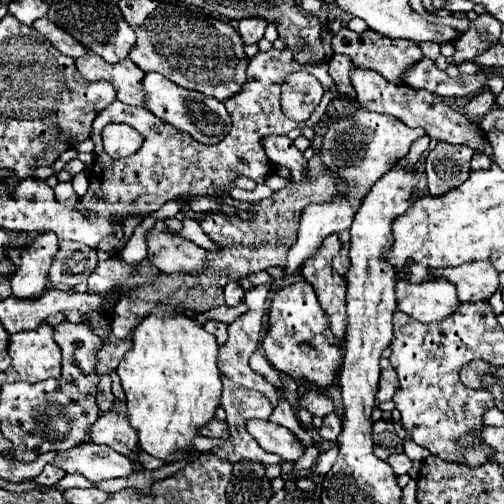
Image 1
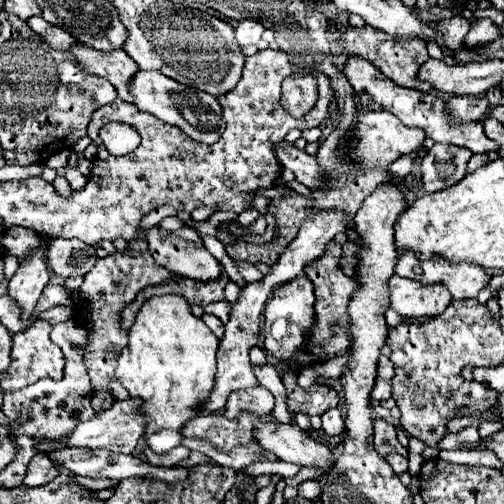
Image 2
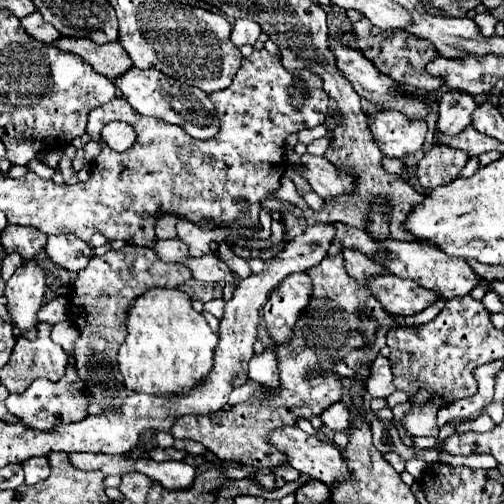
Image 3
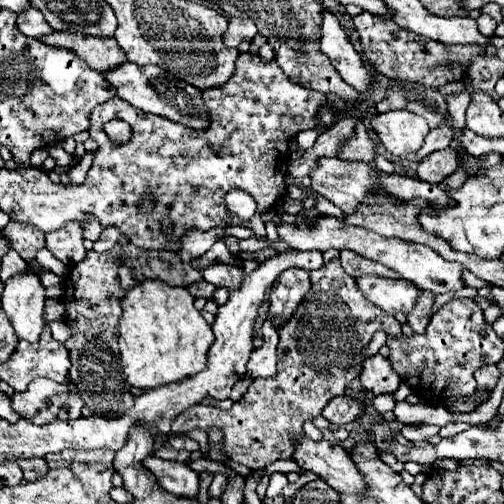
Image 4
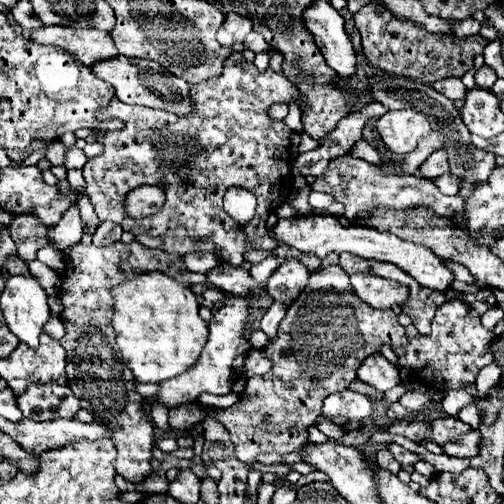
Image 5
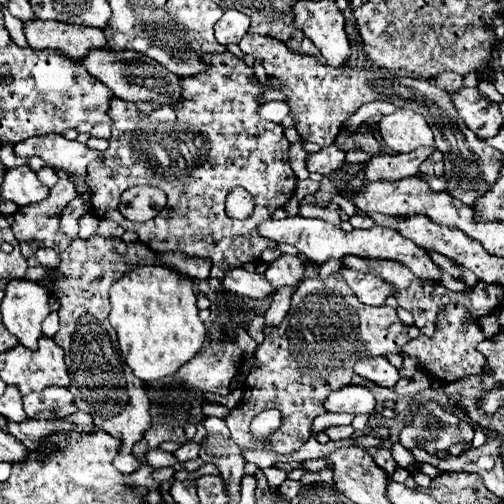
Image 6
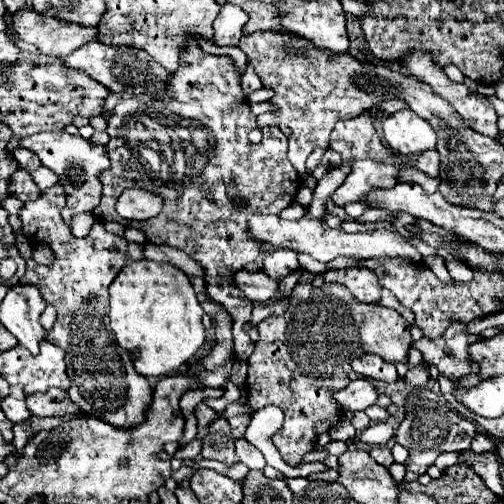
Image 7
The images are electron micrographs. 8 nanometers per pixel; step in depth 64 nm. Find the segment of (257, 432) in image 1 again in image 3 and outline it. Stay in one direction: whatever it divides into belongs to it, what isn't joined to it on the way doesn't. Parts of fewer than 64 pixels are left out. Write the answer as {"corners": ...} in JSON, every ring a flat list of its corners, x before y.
{"corners":[[284,426,284,428,272,430,272,436,268,436,268,442,288,456,288,464,292,468,296,468,298,472,308,474,310,478,316,478,316,480,320,480,324,484,330,484,330,486,348,478,348,466,344,462,344,456,340,454,340,448,330,444,330,442,322,442,314,436,308,436,298,426]]}

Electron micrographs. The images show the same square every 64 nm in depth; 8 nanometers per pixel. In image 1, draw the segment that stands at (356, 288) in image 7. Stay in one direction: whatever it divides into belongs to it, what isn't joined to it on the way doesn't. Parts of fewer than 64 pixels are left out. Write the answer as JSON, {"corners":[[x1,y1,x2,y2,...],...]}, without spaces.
{"corners":[[398,280,396,298,398,310,410,314,424,324,452,316,452,312,456,312,456,308,462,304,456,298,454,284,448,280,424,284,408,284,404,280]]}

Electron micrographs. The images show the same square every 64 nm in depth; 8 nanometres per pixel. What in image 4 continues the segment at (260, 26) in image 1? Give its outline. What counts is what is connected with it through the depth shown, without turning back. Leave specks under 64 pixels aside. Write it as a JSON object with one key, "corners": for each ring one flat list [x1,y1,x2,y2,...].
{"corners":[[232,18,224,34,224,44,228,48,236,48,240,42,252,42,256,32,258,28,250,18]]}

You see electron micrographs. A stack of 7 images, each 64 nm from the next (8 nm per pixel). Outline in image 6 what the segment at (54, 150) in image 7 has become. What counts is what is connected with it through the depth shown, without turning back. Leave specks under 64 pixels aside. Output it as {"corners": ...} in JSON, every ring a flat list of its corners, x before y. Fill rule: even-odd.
{"corners":[[46,134,28,138,14,146,14,154,22,158,40,156,48,166,60,168,70,176,76,176,78,180,86,180,86,166,88,162,102,156,102,152,86,148,86,144,80,144,76,140,66,140,60,134],[76,196,76,200,72,200,60,214,60,232,68,238,76,238,78,236,78,218,82,214,86,214,90,208,90,198,82,198]]}

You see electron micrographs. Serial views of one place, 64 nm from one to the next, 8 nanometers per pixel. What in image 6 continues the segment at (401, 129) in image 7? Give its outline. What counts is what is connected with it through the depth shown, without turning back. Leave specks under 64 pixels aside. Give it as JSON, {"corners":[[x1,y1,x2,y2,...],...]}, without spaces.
{"corners":[[396,110,378,122,380,136,396,154,412,152,420,146,434,146,434,134,426,118,412,110]]}

